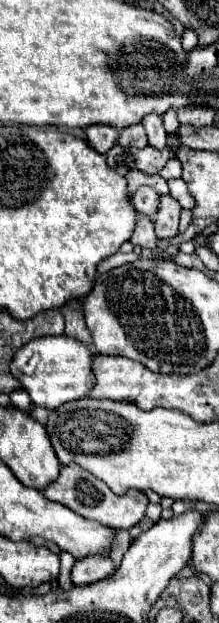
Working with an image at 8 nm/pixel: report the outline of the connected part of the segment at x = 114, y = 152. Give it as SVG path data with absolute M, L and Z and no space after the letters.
M118 143L106 153L106 161L110 167L118 171L138 169L146 175L156 175L172 157L176 157L176 151L172 151L170 147L158 151L150 145L144 149L136 149L136 147L120 147Z

